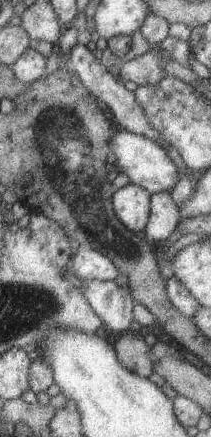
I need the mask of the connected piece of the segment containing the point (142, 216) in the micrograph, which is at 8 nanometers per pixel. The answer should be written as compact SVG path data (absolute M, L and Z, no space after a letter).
M132 182L116 191L114 207L123 224L133 232L143 232L150 221L152 194L145 187Z

